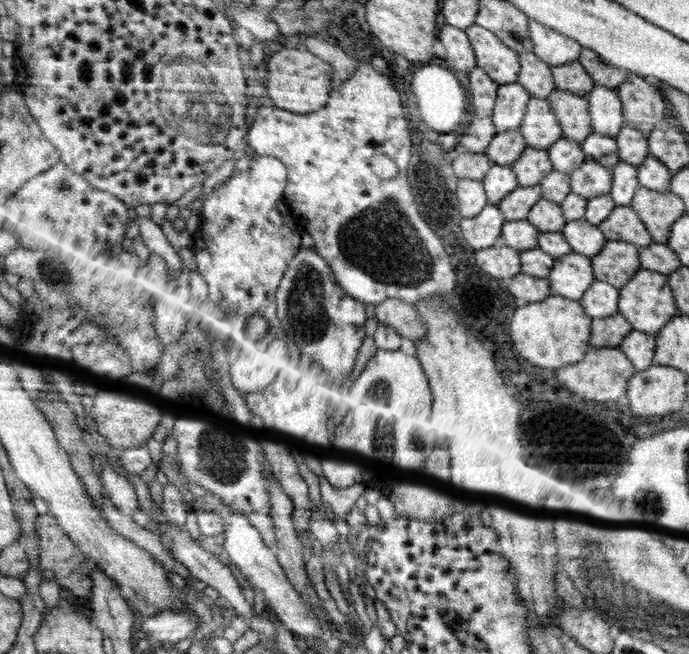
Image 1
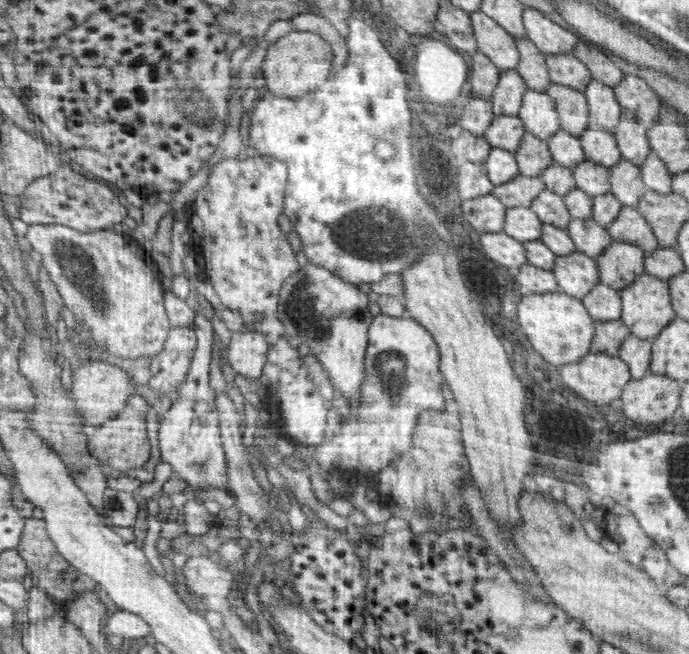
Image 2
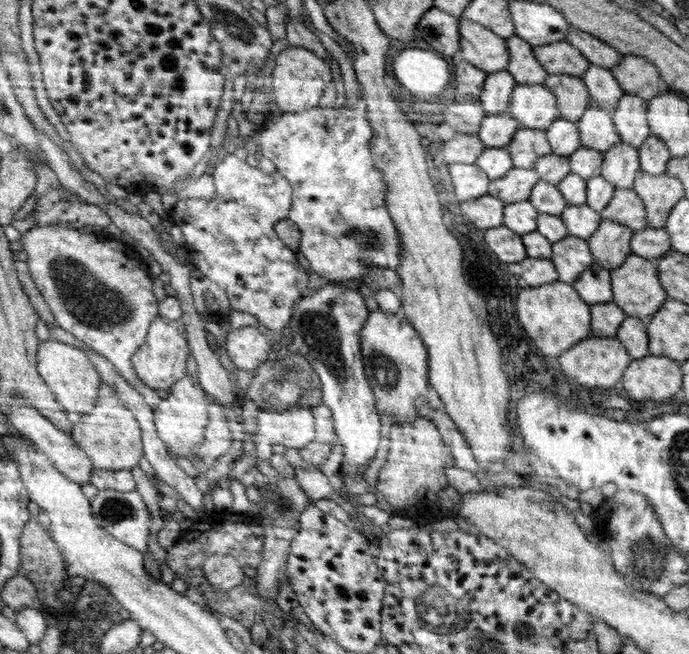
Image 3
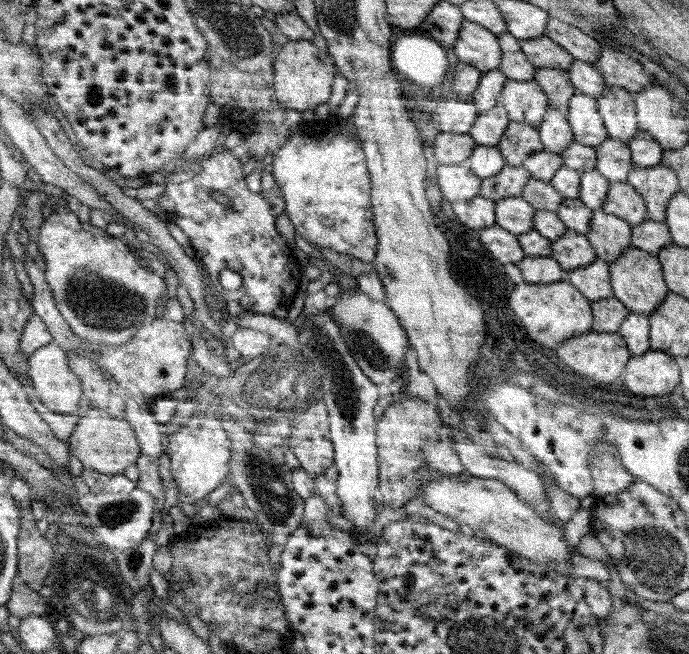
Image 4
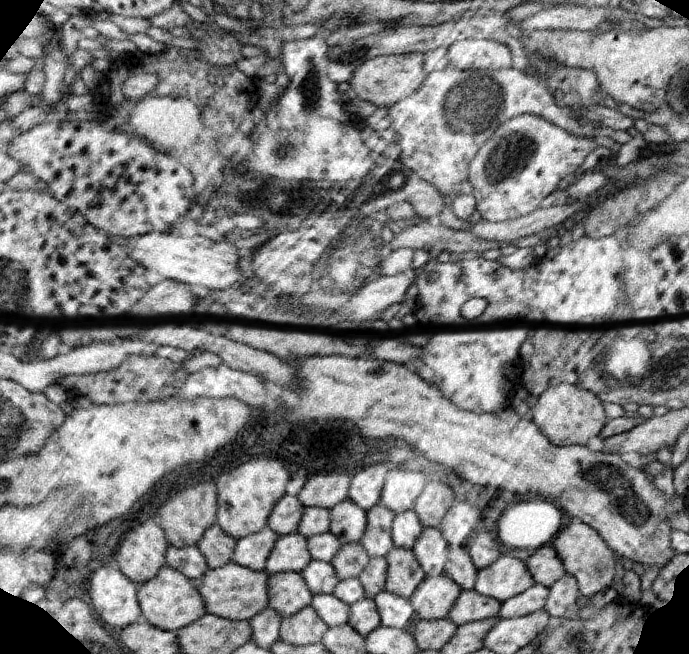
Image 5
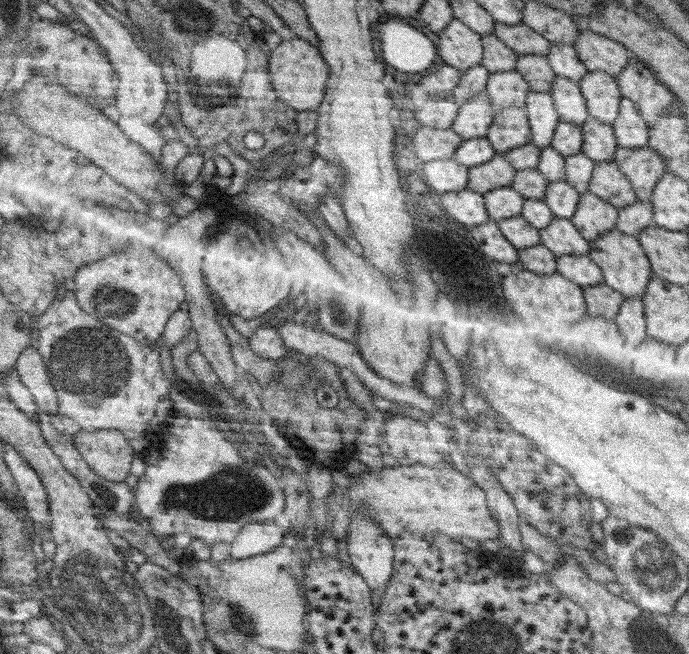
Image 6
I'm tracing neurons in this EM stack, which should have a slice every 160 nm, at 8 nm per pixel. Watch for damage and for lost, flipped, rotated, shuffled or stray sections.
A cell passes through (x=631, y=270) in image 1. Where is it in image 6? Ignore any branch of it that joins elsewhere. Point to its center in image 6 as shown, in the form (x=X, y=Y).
(x=595, y=218)

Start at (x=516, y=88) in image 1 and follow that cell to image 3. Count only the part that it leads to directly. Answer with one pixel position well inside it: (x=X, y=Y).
(x=499, y=87)

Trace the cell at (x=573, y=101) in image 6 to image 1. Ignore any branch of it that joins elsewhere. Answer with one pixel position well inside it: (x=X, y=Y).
(x=597, y=147)

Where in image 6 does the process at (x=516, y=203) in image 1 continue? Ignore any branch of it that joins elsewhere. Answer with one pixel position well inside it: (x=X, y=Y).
(x=497, y=173)

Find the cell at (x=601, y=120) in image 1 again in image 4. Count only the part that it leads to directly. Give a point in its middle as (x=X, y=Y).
(x=586, y=78)

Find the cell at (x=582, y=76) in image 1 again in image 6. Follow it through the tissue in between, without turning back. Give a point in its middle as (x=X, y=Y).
(x=520, y=38)

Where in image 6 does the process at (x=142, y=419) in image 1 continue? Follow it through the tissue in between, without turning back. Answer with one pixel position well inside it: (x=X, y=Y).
(x=109, y=453)

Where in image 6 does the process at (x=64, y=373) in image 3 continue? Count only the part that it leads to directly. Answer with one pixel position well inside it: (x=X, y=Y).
(x=31, y=369)

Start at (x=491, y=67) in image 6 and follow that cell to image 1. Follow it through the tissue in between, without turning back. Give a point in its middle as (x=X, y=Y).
(x=538, y=77)

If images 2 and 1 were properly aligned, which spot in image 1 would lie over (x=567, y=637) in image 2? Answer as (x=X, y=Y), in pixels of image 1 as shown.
(x=577, y=612)

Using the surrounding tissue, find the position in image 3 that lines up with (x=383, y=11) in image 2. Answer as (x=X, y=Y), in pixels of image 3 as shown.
(x=373, y=27)

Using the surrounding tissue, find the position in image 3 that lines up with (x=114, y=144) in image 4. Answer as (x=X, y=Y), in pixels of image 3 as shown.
(x=115, y=148)

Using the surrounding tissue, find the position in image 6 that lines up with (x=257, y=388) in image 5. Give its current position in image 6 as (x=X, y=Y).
(x=466, y=354)

